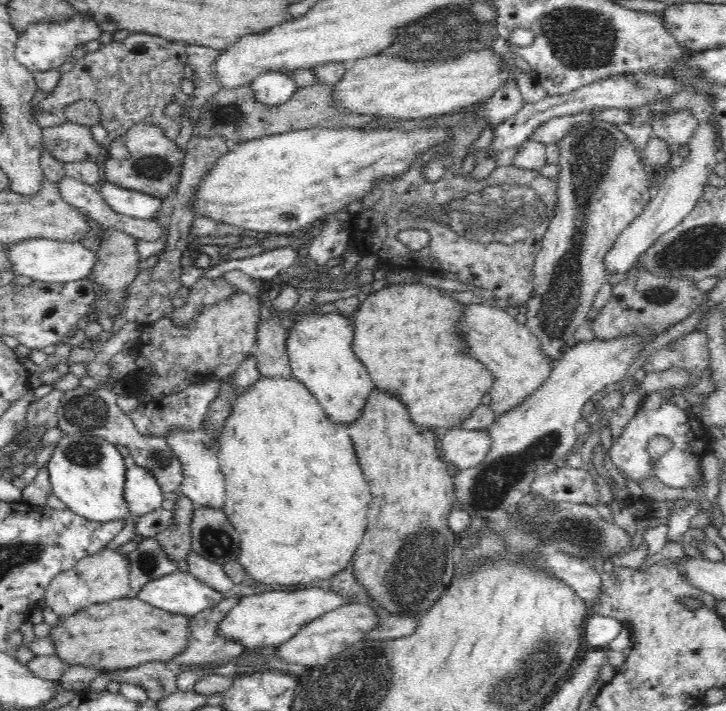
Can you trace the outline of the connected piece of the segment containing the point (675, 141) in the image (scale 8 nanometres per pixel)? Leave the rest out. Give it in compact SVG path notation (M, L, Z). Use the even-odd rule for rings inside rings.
M683 111L663 117L653 124L653 136L665 140L670 145L672 156L678 155L678 150L689 144L694 137L699 123L690 111Z

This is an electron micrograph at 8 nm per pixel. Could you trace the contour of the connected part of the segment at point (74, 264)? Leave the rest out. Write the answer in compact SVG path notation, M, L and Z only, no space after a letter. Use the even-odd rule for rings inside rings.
M26 239L7 245L7 257L15 275L51 283L86 279L97 263L97 253L86 249L82 243L50 239Z

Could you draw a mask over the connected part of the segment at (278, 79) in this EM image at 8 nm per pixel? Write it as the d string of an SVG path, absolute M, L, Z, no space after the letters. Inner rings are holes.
M280 72L262 73L251 83L255 100L275 109L287 107L288 101L297 92L293 77Z

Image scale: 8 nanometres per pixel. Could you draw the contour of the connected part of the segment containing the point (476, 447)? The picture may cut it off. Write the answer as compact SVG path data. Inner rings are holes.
M461 426L450 428L441 442L441 458L453 471L480 464L490 452L488 429L466 430Z

